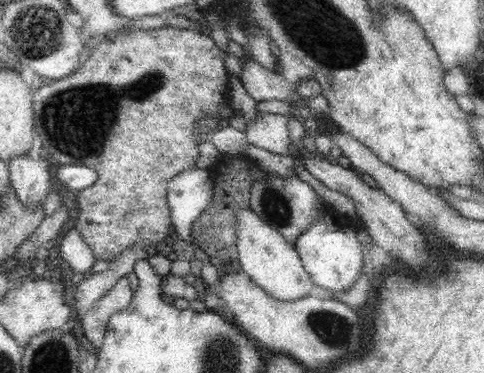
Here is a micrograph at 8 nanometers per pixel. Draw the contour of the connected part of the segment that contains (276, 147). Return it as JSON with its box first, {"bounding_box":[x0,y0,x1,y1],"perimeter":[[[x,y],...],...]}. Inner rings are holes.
{"bounding_box":[245,113,293,157],"perimeter":[[[258,113],[254,124],[248,124],[245,136],[248,143],[265,151],[289,157],[293,149],[289,138],[289,118],[272,113]]]}

